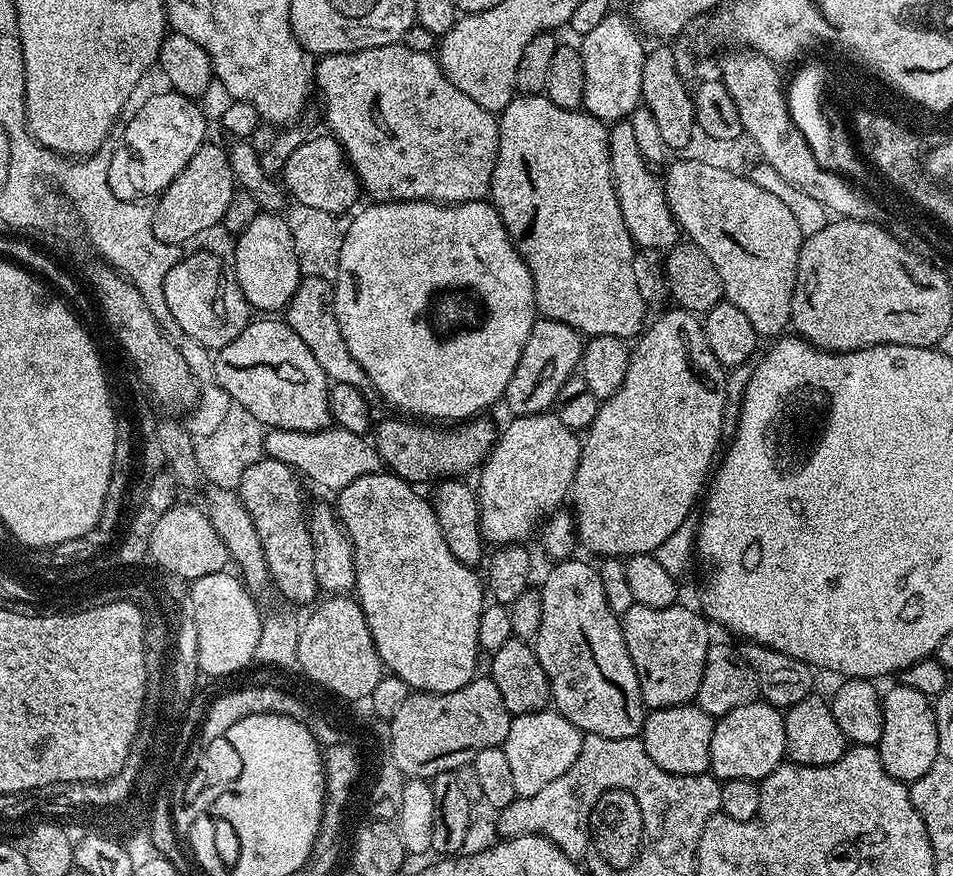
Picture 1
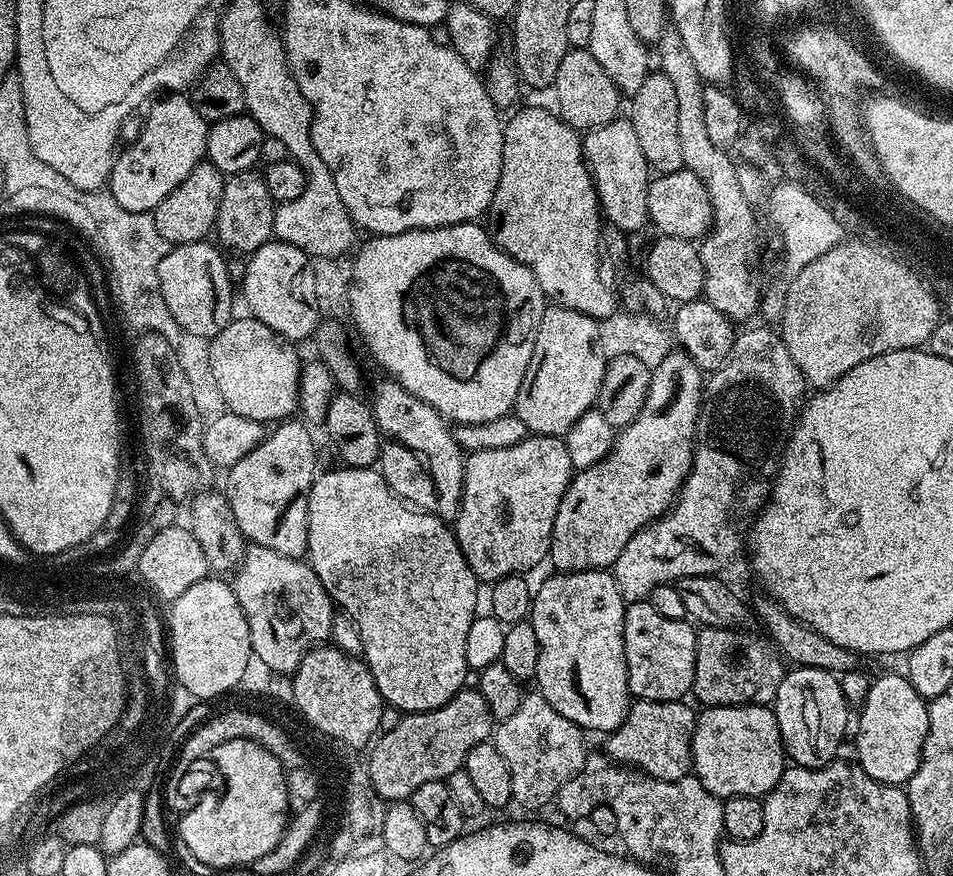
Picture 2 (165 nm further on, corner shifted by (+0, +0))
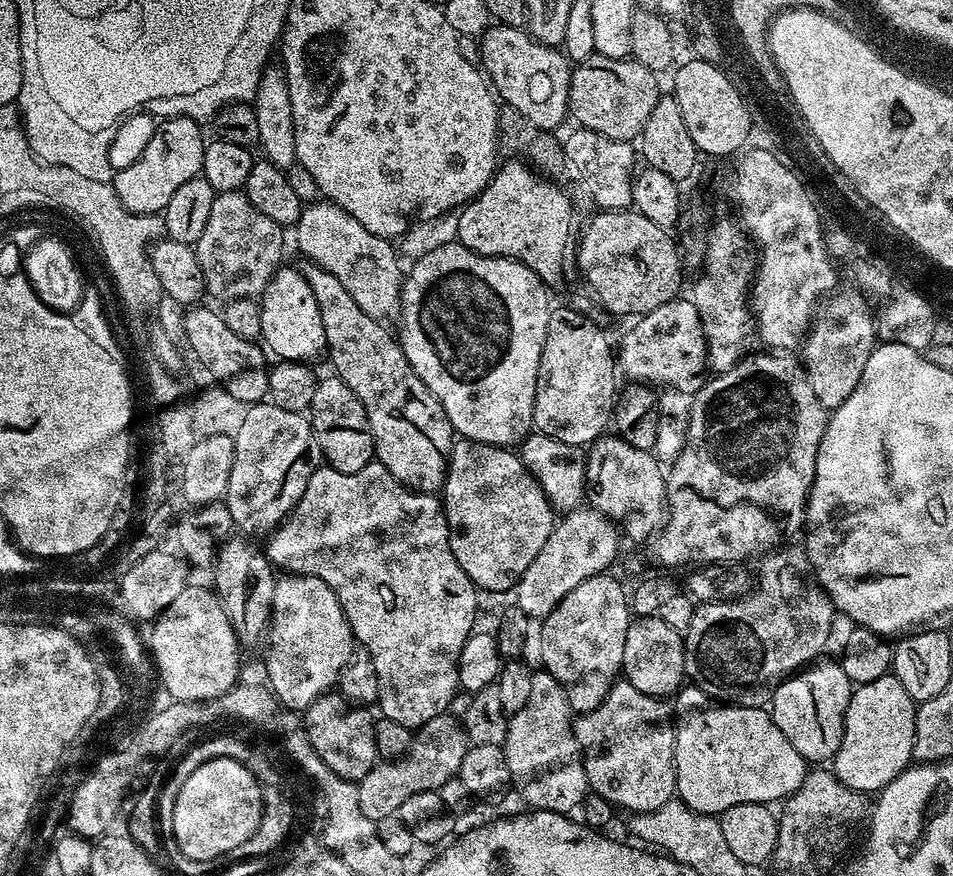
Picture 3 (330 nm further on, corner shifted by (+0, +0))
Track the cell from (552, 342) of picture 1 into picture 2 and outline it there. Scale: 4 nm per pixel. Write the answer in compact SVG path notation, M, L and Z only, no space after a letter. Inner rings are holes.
M559 306L545 307L534 342L534 354L530 354L530 366L526 366L526 378L522 378L522 386L518 390L514 409L516 416L522 418L531 435L563 438L570 426L574 426L574 422L582 418L582 414L593 411L598 394L602 390L602 378L606 374L608 362L609 357L604 355L602 342L599 341L597 321L591 320L578 310Z

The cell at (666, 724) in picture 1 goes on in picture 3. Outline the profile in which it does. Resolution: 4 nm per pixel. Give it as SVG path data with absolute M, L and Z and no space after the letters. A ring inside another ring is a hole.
M621 679L597 708L575 717L572 729L584 759L588 787L606 798L613 809L625 808L628 814L649 812L676 796L676 730L673 713L664 704L661 697L642 694Z

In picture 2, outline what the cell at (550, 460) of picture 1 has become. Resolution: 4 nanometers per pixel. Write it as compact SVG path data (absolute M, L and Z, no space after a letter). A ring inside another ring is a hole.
M529 435L522 442L514 446L502 446L498 450L478 450L467 453L464 461L464 489L460 499L460 509L454 521L456 541L470 566L472 573L476 575L477 581L495 582L507 576L518 576L528 574L531 568L536 568L540 563L549 559L552 551L552 531L554 530L554 518L558 514L558 506L562 502L562 494L566 494L568 484L572 481L574 469L570 462L570 454L566 450L563 439L558 436L534 436Z

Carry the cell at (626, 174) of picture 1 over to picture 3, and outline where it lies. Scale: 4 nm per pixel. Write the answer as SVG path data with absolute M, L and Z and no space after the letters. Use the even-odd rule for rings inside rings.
M573 127L573 132L563 137L564 163L569 173L580 179L582 187L597 205L605 212L623 212L633 207L632 182L638 168L638 152L629 141L606 138L589 128Z

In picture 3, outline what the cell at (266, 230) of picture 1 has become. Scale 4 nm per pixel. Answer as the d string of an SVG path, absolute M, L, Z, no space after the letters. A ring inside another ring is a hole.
M299 267L277 268L258 303L262 318L260 336L273 357L312 362L319 352L321 355L327 349L326 330L322 330L322 314L318 314L318 302L314 302L314 290L310 290L310 282L306 282Z

